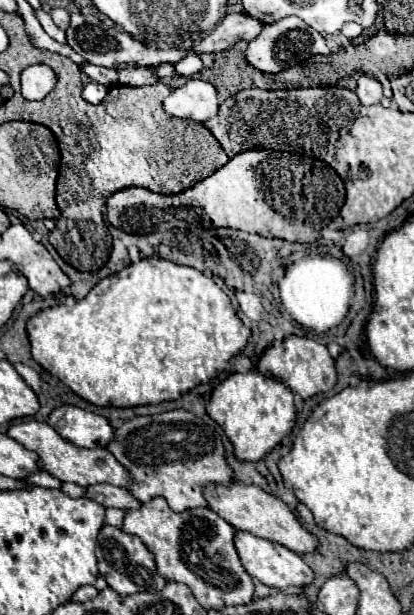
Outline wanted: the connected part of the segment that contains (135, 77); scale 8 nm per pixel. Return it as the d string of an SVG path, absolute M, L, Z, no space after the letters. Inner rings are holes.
M129 67L129 69L119 69L119 83L121 85L133 85L133 87L143 87L143 85L153 85L159 79L155 77L153 67Z

